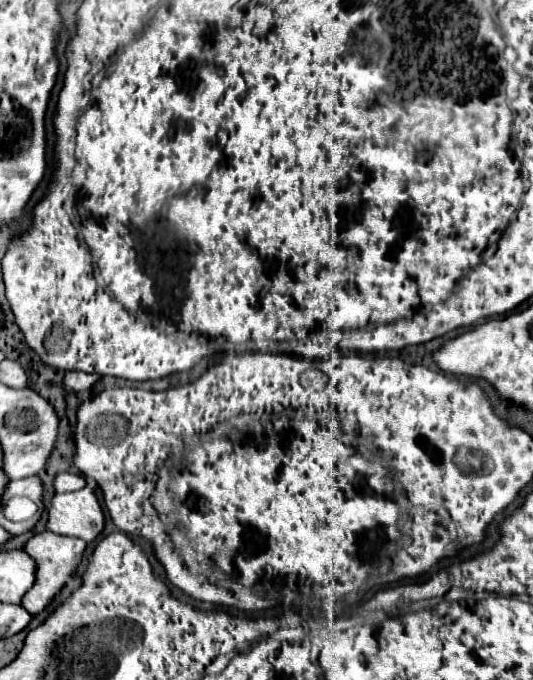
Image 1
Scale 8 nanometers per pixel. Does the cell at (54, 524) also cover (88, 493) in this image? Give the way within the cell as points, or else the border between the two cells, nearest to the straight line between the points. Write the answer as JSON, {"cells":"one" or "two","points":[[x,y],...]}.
{"cells":"one","points":[[59,522],[79,497]]}

